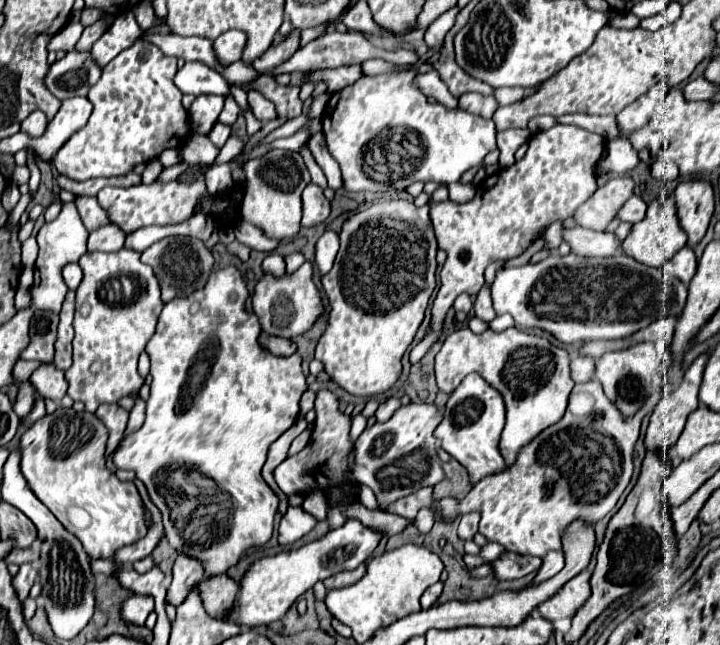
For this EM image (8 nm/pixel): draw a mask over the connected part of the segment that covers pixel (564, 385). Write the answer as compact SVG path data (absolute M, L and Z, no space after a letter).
M462 327L448 335L436 355L438 391L450 395L468 373L478 373L504 397L506 427L500 439L500 453L506 459L506 469L514 465L516 455L524 445L528 445L546 427L562 419L568 405L568 395L574 387L574 381L570 381L568 353L548 343L548 339L530 335L516 327L502 333L486 329L482 335L474 335L468 327Z

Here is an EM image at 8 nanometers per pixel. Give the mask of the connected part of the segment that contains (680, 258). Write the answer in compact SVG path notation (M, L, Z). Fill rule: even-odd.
M684 247L670 261L664 263L662 271L678 277L684 285L688 285L690 279L694 277L694 273L696 273L696 257L694 257L694 251L690 247Z

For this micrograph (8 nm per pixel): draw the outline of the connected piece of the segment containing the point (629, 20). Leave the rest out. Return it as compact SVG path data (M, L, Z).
M622 13L622 15L616 15L612 21L610 21L610 27L616 27L616 29L634 29L638 27L640 19L634 17L632 13Z

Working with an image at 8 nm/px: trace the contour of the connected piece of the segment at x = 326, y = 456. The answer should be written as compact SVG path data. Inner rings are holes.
M320 389L316 393L314 411L316 411L316 423L314 423L310 443L300 453L284 459L276 467L274 479L284 493L298 493L298 495L310 495L312 491L328 493L332 487L338 487L354 503L360 497L360 487L352 479L352 469L348 463L348 457L352 453L352 447L354 447L350 441L350 435L348 435L350 417L340 413L338 397L328 389Z

